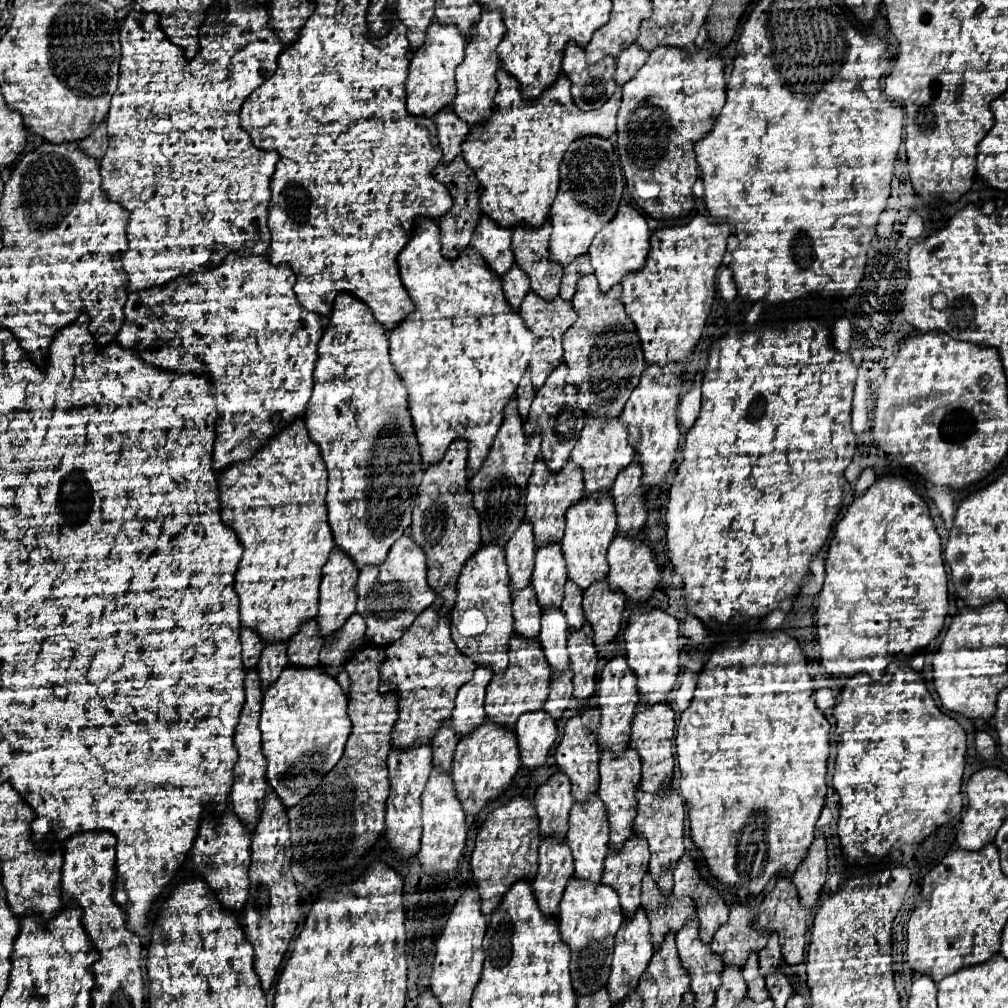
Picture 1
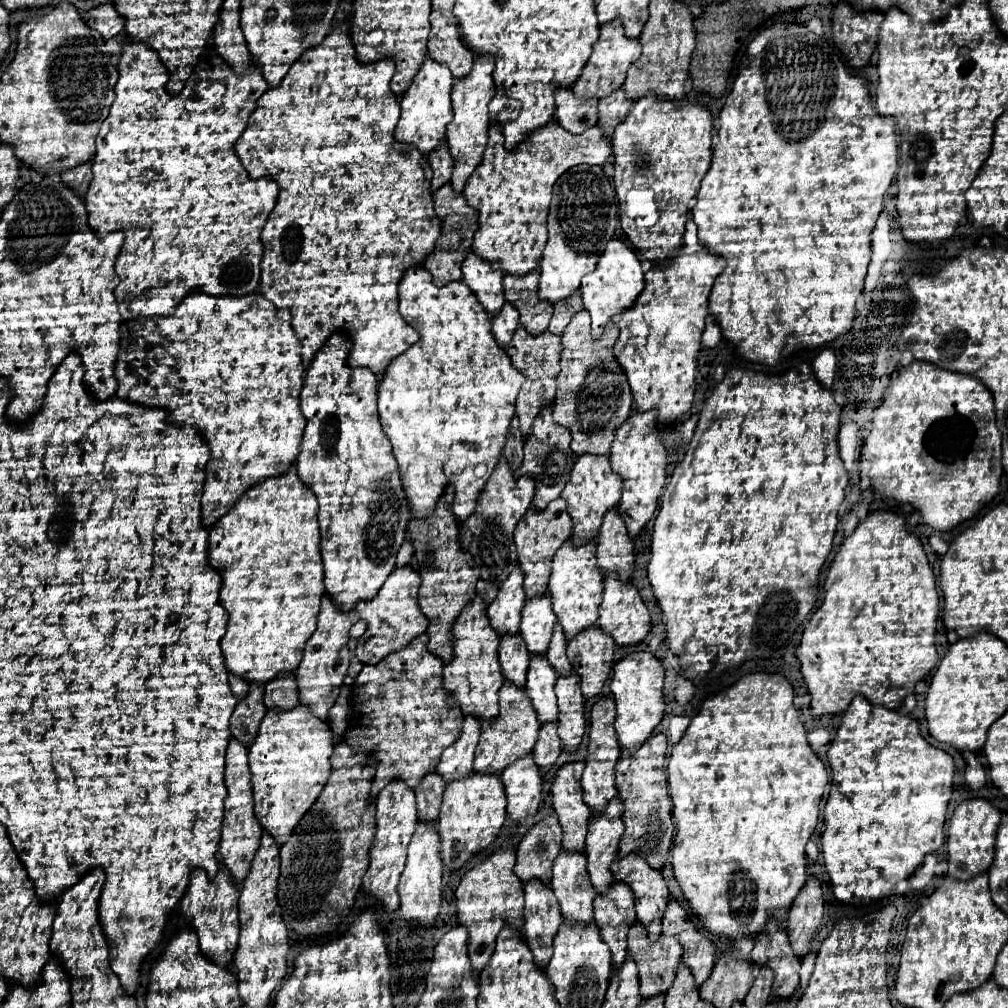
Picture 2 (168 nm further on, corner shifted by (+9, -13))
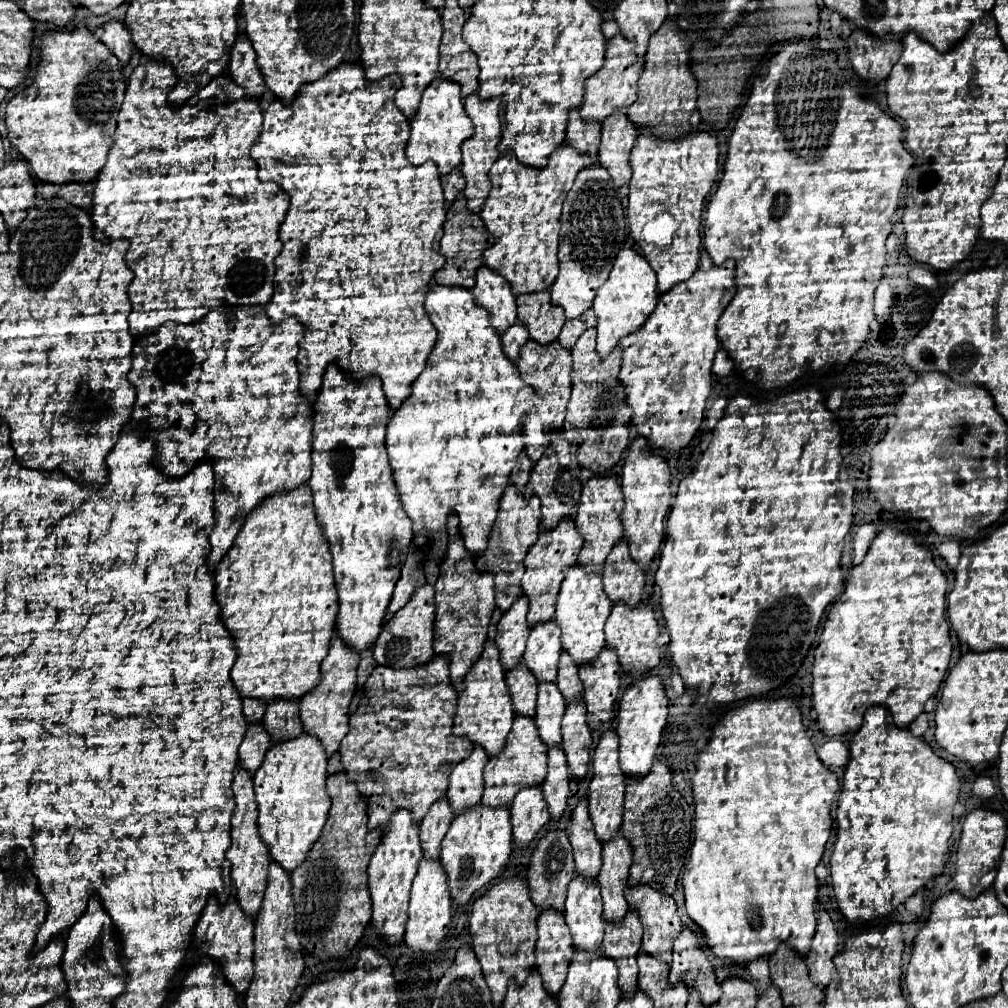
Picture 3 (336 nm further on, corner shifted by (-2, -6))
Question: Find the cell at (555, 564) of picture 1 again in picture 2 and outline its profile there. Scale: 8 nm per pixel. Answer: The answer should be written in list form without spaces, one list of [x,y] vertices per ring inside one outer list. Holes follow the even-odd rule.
[[[541,595],[537,599],[531,599],[523,607],[523,619],[519,627],[519,635],[525,641],[525,647],[529,655],[545,655],[553,625],[555,625],[555,615],[551,609],[551,599],[549,595]]]

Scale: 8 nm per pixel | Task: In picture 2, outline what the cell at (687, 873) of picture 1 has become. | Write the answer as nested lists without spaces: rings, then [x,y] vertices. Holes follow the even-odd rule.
[[[669,901],[667,905],[663,917],[663,935],[673,935],[681,943],[681,961],[691,969],[695,985],[701,987],[715,965],[715,945],[677,901]]]

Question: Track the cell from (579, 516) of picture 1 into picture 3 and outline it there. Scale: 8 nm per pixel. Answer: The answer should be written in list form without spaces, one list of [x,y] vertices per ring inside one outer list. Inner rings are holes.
[[[574,564],[568,568],[566,578],[560,586],[558,604],[556,604],[556,624],[562,630],[562,648],[572,656],[576,664],[592,662],[598,652],[606,646],[604,640],[604,622],[610,616],[612,600],[604,596],[602,574],[590,574],[582,564]]]

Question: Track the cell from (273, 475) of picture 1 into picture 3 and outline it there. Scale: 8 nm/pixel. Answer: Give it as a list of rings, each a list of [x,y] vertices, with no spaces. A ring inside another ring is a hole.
[[[302,484],[294,490],[288,492],[276,492],[272,496],[268,496],[266,500],[260,502],[260,506],[256,506],[244,520],[232,548],[224,554],[224,558],[220,560],[220,564],[216,566],[216,600],[220,602],[220,616],[228,628],[228,632],[232,634],[234,642],[236,642],[236,650],[238,650],[238,658],[232,666],[232,682],[238,688],[238,692],[242,696],[250,696],[250,698],[262,698],[262,700],[272,700],[272,698],[302,698],[308,690],[314,688],[314,684],[320,680],[320,662],[328,652],[328,642],[332,638],[334,632],[334,624],[336,624],[336,614],[338,614],[338,596],[336,596],[336,586],[334,586],[334,576],[332,576],[332,554],[328,550],[328,542],[324,540],[322,534],[322,526],[318,522],[314,504],[312,504],[312,490],[308,484]]]

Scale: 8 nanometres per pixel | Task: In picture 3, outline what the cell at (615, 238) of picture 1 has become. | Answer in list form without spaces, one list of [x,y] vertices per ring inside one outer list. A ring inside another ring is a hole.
[[[622,248],[616,254],[614,268],[610,272],[610,278],[598,288],[596,300],[594,300],[594,312],[598,318],[598,338],[596,338],[596,350],[600,356],[606,356],[622,336],[634,332],[644,324],[648,314],[658,304],[658,286],[656,286],[656,272],[650,268],[648,260],[634,252],[632,248]]]

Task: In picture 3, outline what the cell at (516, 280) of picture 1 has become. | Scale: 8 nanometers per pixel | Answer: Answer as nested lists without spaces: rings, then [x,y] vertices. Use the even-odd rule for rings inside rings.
[[[516,322],[512,328],[508,328],[504,334],[502,334],[502,348],[504,348],[504,354],[510,356],[510,360],[514,362],[518,358],[518,352],[522,348],[524,342],[528,342],[528,330],[524,328],[524,324]]]

